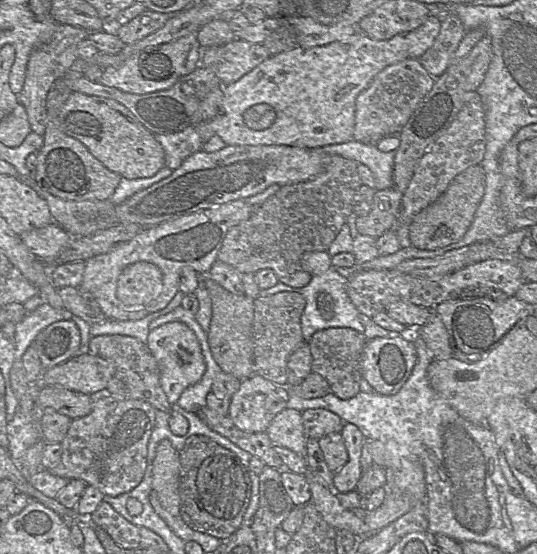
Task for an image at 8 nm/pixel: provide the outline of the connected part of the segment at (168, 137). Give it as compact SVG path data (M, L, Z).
M195 125L172 134L154 134L165 152L165 167L176 170L192 154L203 150L204 143Z

